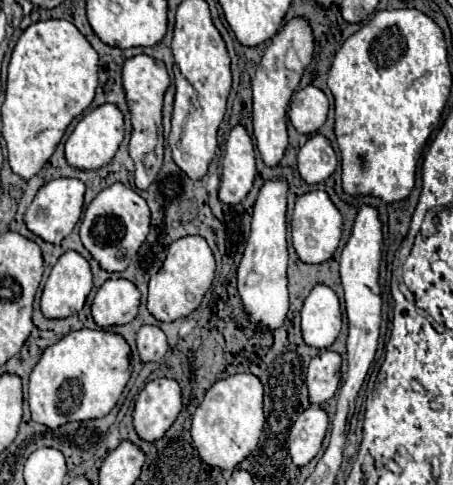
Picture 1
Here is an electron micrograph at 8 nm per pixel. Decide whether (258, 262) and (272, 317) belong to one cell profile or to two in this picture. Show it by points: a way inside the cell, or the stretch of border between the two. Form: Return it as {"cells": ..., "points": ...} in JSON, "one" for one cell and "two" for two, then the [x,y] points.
{"cells":"one","points":[[266,290]]}

